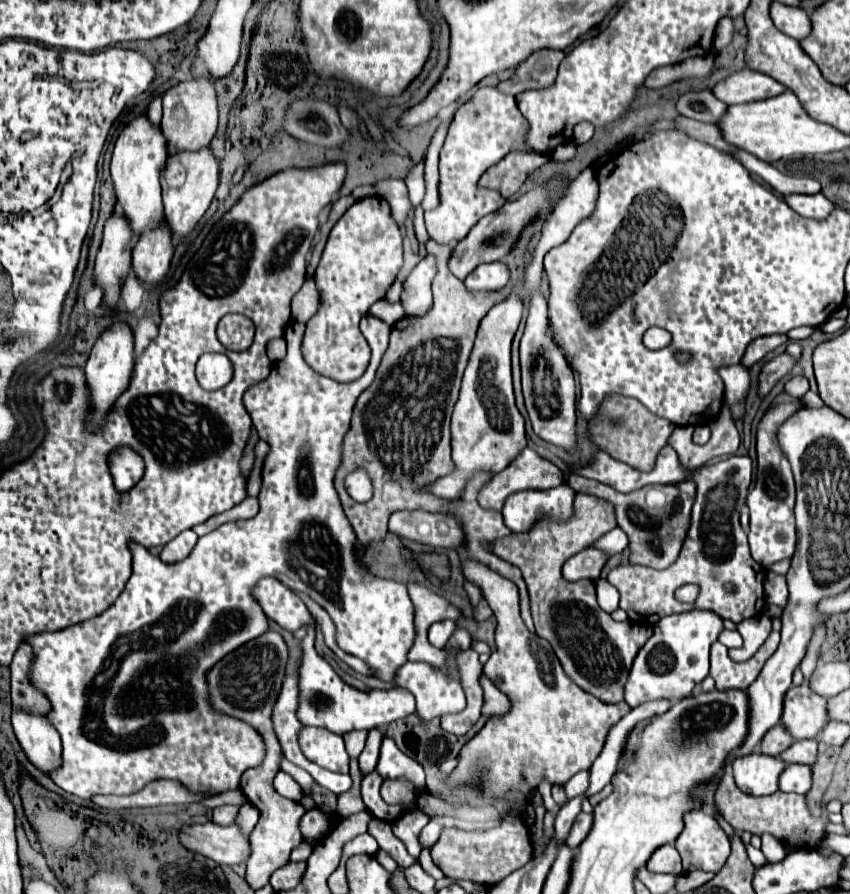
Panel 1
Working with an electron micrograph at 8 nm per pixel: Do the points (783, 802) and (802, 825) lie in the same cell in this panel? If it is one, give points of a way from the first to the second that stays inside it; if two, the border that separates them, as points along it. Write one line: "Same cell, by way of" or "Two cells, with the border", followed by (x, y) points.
Same cell, by way of (785, 821)

